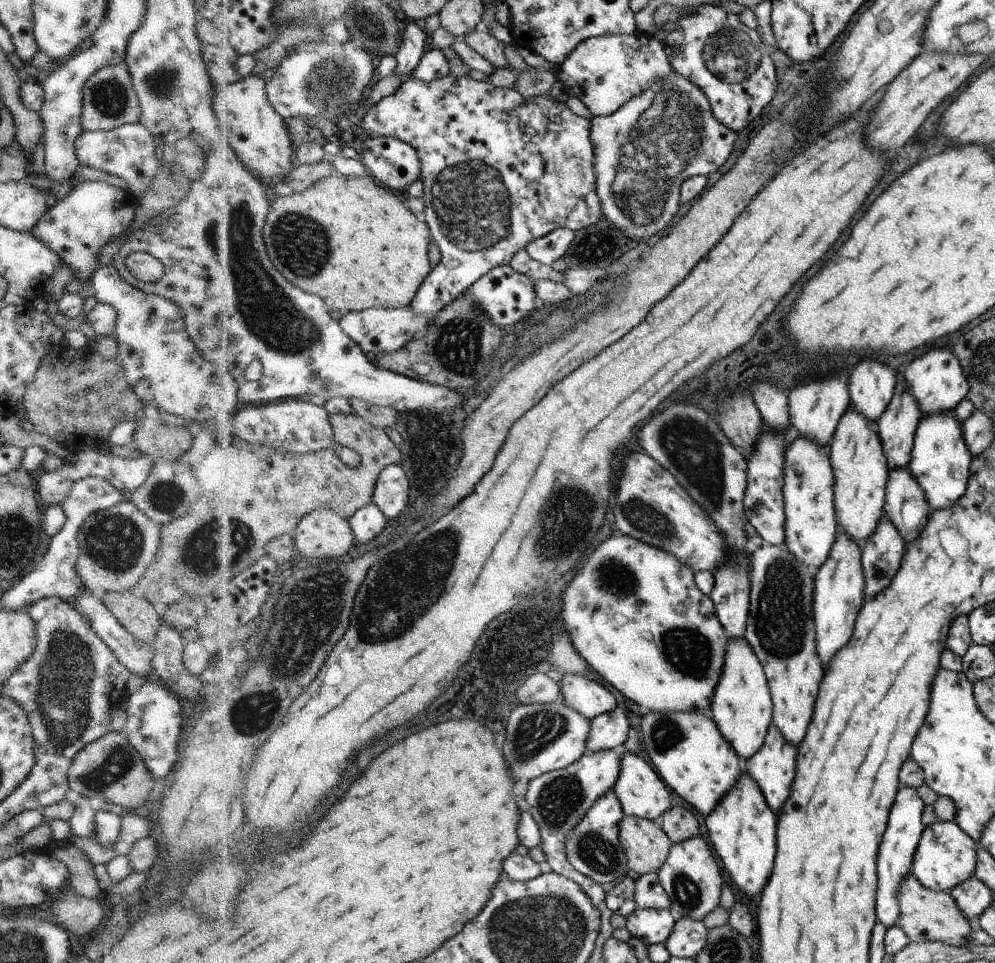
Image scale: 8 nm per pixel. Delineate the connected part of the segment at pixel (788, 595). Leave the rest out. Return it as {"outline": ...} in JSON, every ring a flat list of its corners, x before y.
{"outline":[[763,544,751,553,750,562,751,614,744,636,760,660,770,684,773,724,780,728,788,742,796,742,798,746,812,722,818,684,824,676,823,660,816,650,816,624,812,612,814,577,819,568,800,562,785,544]]}

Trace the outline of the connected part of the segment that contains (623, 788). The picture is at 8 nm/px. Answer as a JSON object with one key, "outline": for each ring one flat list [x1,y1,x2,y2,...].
{"outline":[[625,751,622,758,622,768,619,778,614,786,614,794,622,803,626,816,632,815,636,818,648,818,648,820,658,821,659,817,672,807,672,798,664,782,656,776,652,766,634,754]]}

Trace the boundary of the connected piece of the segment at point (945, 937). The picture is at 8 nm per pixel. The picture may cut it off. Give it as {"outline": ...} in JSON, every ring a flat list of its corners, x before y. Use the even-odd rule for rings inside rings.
{"outline":[[911,873,904,878,899,887,899,907,902,912,899,916,898,925,912,942,940,941,956,947,966,946,972,930,977,927,976,923,969,921,960,912,960,907,956,906,955,899,951,897,948,891,936,892,928,889]]}

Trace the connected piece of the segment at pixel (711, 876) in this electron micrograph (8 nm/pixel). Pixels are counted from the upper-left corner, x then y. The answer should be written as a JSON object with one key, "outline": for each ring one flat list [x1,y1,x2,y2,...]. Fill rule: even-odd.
{"outline":[[696,834,684,842,678,842,671,846,667,861,657,872,663,884,664,890,671,898,672,906,669,910,677,918,692,918,692,920,704,920,706,914,710,914,720,904,720,894,723,894,722,874,720,868,706,846,706,842]]}

